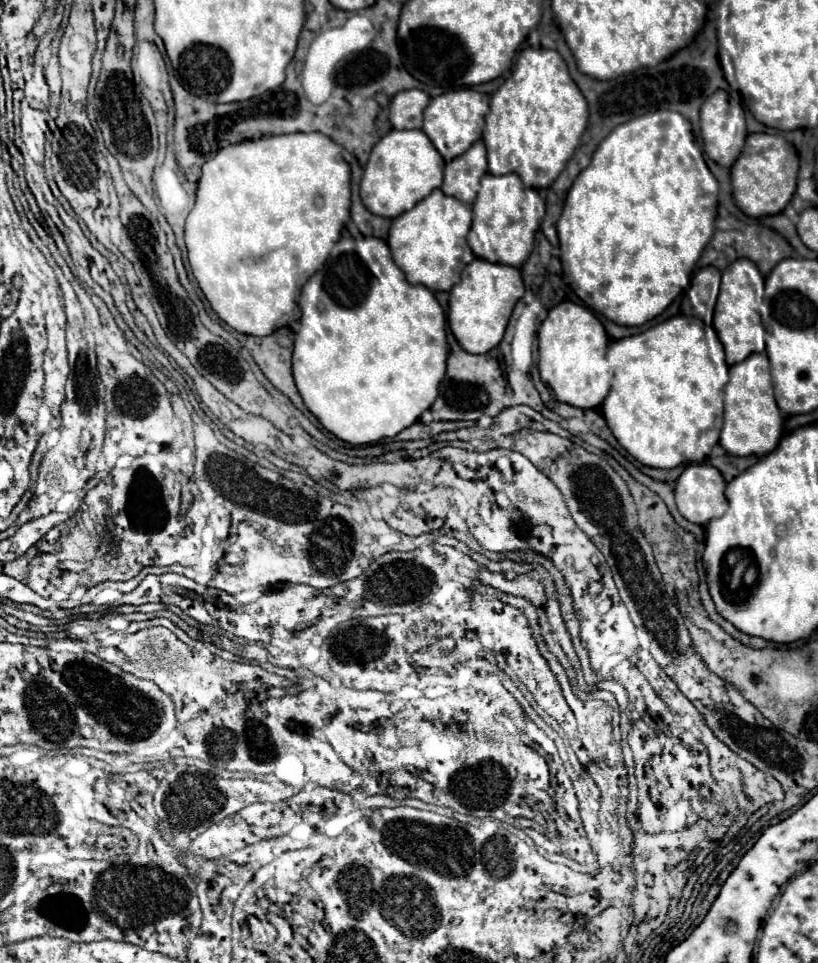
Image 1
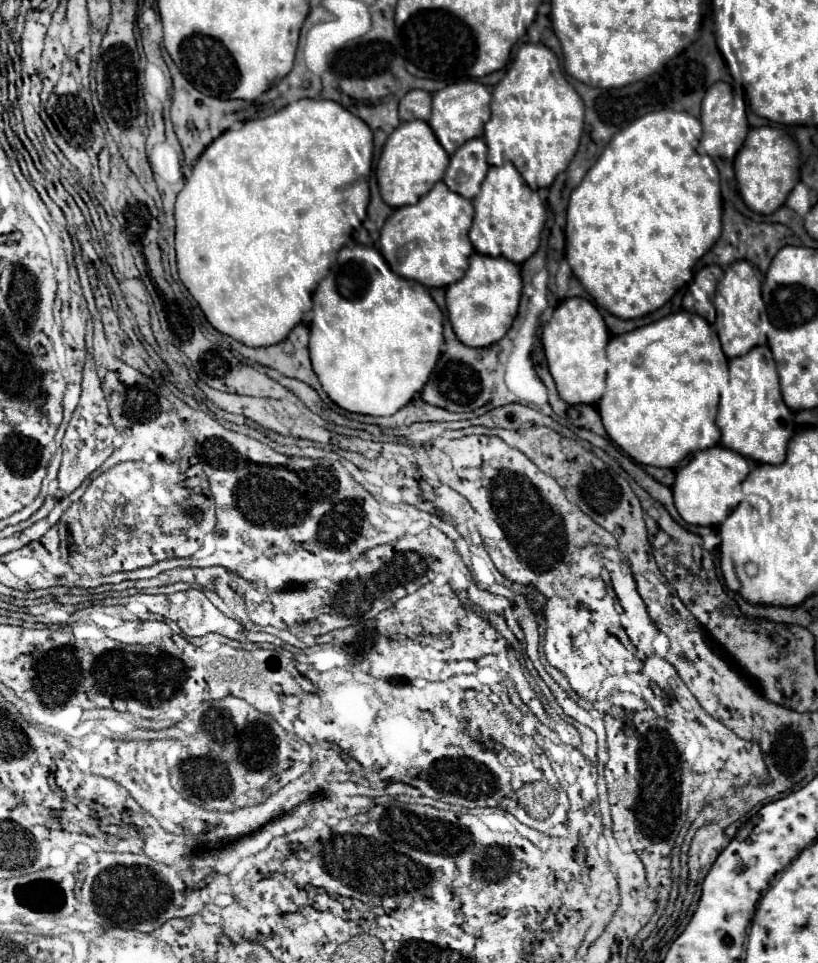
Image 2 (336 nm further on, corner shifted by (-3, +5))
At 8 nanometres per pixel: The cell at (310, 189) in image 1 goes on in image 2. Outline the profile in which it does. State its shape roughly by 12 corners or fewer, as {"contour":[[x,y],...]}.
{"contour":[[326,99],[224,131],[175,203],[214,329],[280,343],[362,225]]}

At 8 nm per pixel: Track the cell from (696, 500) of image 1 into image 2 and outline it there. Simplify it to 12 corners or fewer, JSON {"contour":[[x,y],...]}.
{"contour":[[716,445],[676,471],[680,517],[718,527],[744,499],[748,461]]}

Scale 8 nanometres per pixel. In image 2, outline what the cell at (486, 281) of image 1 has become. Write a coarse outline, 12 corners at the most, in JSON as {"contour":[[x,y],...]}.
{"contour":[[474,253],[446,289],[468,347],[504,337],[522,293],[520,267]]}

